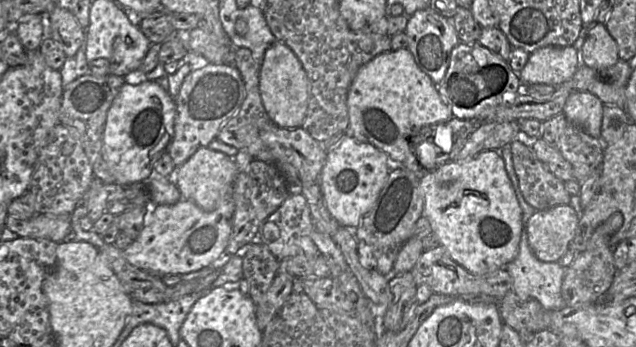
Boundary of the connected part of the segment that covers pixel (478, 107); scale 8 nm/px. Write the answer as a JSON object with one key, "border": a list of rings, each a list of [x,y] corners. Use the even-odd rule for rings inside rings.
{"border":[[[478,42],[457,44],[450,55],[444,78],[437,85],[438,93],[454,118],[484,121],[493,118],[493,111],[517,93],[521,80],[508,62]]]}

